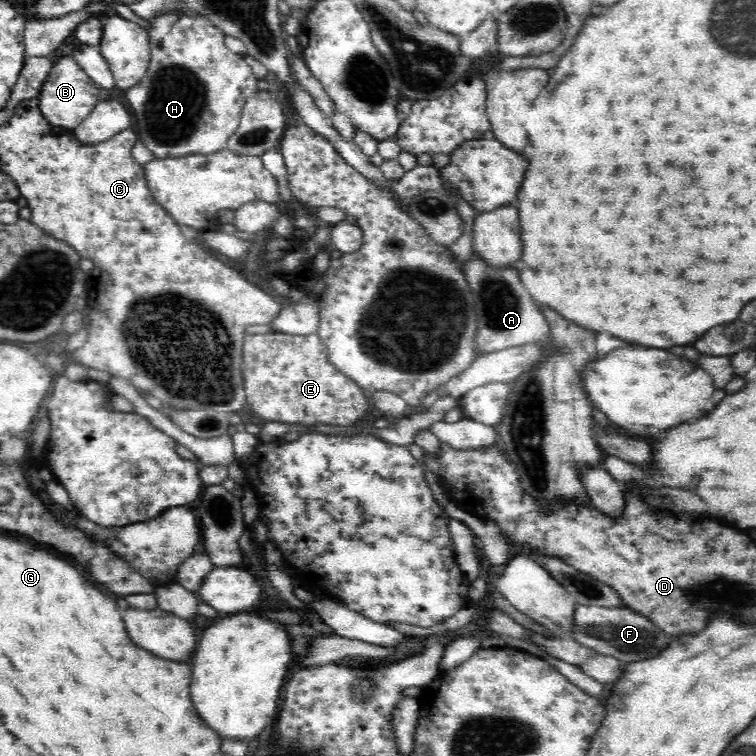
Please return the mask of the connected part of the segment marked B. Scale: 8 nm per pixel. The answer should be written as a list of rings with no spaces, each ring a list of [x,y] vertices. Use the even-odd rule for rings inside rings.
[[[63,56],[53,64],[48,79],[40,90],[38,106],[48,123],[70,131],[92,112],[99,102],[98,94],[100,87],[90,79],[86,71],[82,70],[76,59],[73,56]]]

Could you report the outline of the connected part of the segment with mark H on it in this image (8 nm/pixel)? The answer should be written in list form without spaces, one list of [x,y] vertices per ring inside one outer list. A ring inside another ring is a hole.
[[[164,12],[162,16],[150,20],[151,26],[147,28],[149,47],[150,47],[150,66],[146,76],[140,80],[139,84],[130,88],[127,91],[126,100],[130,104],[129,108],[134,110],[134,118],[136,118],[136,125],[138,128],[139,140],[151,150],[157,158],[179,158],[186,155],[209,155],[225,149],[228,144],[228,138],[236,132],[240,124],[241,114],[246,104],[247,98],[258,91],[256,76],[252,73],[252,69],[246,61],[244,56],[240,53],[228,50],[225,45],[224,34],[220,29],[216,28],[209,20],[201,16],[188,16],[187,14],[180,14],[179,12]]]

